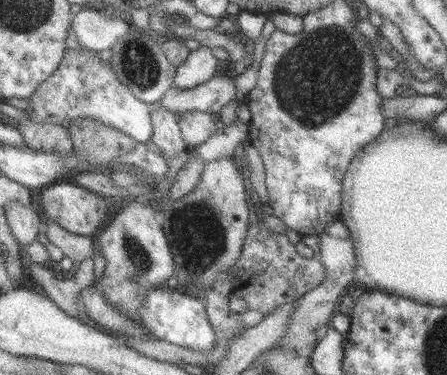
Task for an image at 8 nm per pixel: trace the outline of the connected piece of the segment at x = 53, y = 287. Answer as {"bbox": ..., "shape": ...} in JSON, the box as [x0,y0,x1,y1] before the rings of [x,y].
{"bbox":[29,254,96,322],"shape":[[[94,254],[87,257],[81,265],[81,269],[75,276],[66,280],[63,279],[59,271],[55,268],[48,269],[42,263],[29,261],[32,281],[71,317],[78,318],[82,322],[87,322],[90,318],[80,311],[76,305],[76,298],[86,287],[96,285],[96,275],[94,275]]]}

